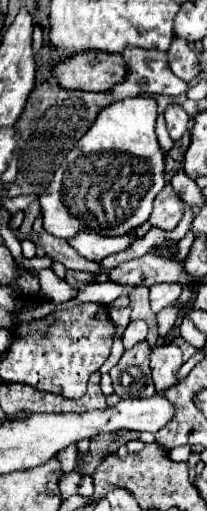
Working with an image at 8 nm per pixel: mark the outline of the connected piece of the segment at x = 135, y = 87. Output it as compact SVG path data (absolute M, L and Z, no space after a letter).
M129 46L121 56L127 62L127 78L113 86L115 102L141 92L171 96L187 92L187 82L173 74L165 52Z

